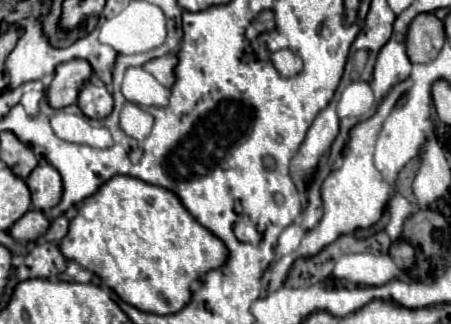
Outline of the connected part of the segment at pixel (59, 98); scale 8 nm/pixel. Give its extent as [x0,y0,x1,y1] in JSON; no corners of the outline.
[48,59,94,109]

